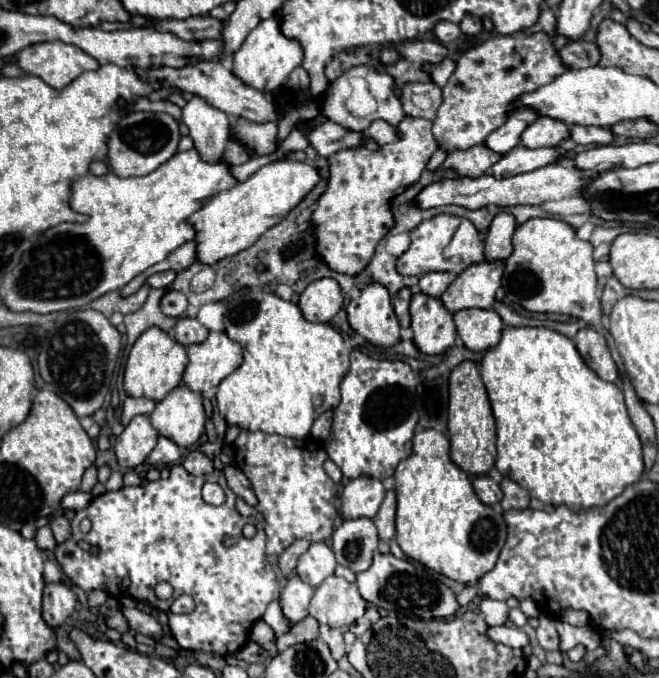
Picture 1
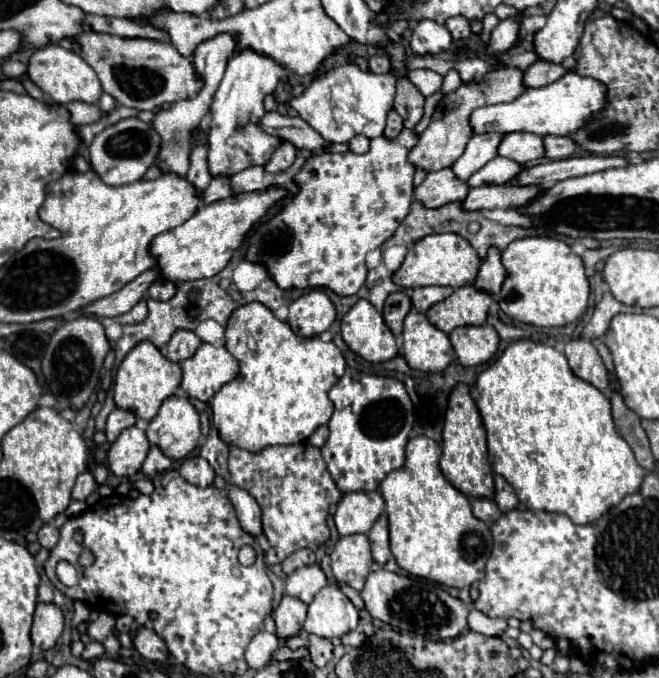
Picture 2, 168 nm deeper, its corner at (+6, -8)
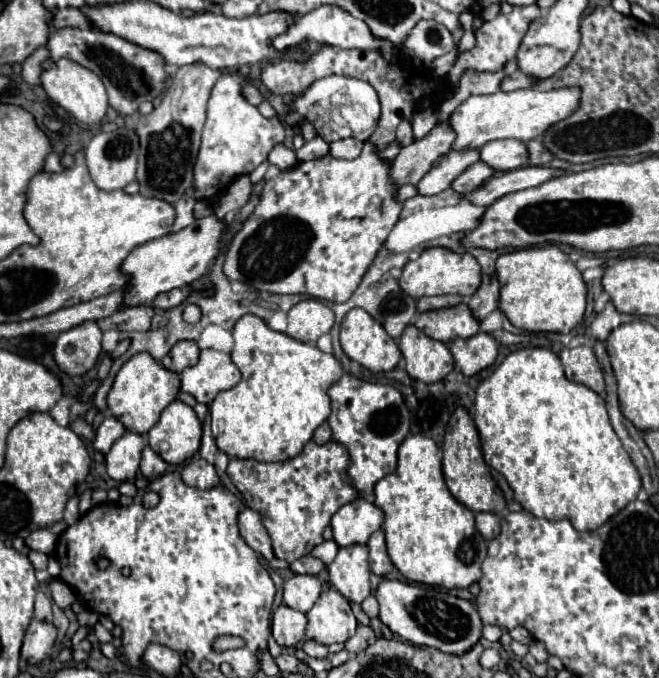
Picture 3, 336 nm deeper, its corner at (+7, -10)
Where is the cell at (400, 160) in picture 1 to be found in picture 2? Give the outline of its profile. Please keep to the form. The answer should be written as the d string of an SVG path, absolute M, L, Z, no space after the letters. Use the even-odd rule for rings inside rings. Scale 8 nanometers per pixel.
M403 130L397 138L389 140L385 136L373 138L367 154L333 154L325 152L321 156L307 158L303 170L295 176L299 184L299 194L291 204L283 206L283 210L273 216L267 226L259 226L251 234L251 244L247 250L247 260L263 262L267 272L273 276L279 288L329 288L339 296L355 294L365 278L367 252L379 248L385 240L393 236L401 220L409 214L409 206L413 202L413 174L415 168L409 164L409 150L417 144L419 134L415 130Z

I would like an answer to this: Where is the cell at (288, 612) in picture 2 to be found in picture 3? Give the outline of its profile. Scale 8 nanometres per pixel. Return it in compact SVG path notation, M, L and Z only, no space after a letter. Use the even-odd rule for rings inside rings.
M278 606L272 616L272 636L282 648L296 648L304 638L306 614L292 610L288 606Z

